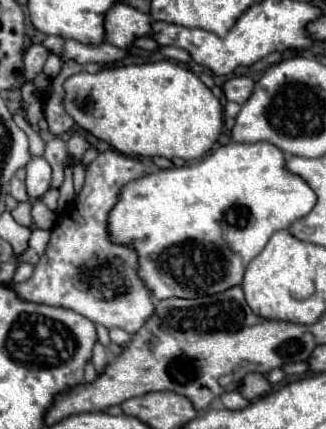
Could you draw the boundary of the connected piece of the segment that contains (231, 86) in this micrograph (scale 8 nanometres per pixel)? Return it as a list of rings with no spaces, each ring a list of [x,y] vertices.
[[[234,76],[224,84],[224,94],[228,100],[244,104],[244,100],[248,100],[248,96],[252,94],[254,88],[254,80],[248,76]]]

